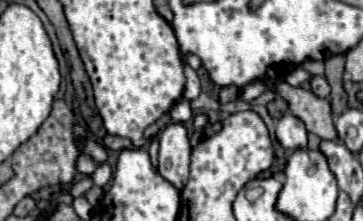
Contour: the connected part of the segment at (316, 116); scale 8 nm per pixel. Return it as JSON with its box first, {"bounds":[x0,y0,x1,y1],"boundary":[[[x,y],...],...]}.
{"bounds":[276,79,338,141],"boundary":[[[278,79],[276,83],[278,95],[288,101],[292,113],[304,121],[310,133],[316,133],[326,141],[338,141],[338,133],[332,123],[332,105],[328,99],[316,97],[312,91],[306,91],[302,87],[290,87],[282,79]]]}

